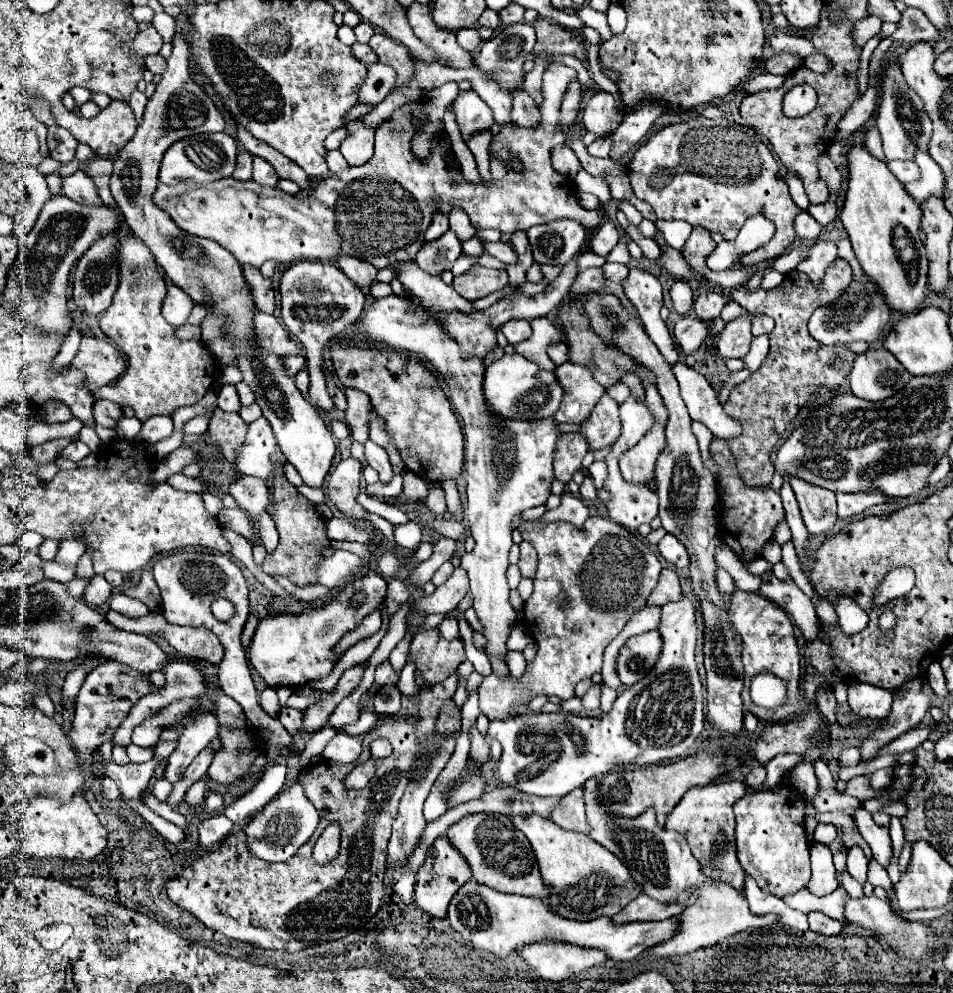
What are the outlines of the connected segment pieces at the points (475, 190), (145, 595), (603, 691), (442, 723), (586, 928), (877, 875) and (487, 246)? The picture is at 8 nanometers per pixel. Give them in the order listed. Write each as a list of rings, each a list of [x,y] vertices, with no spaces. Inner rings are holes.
[[[548,64],[544,72],[544,104],[540,106],[542,114],[542,124],[534,130],[528,128],[502,128],[498,136],[494,136],[490,150],[496,154],[518,154],[520,160],[524,162],[524,172],[512,172],[508,170],[506,178],[500,182],[482,182],[482,184],[468,184],[464,178],[458,182],[452,180],[452,174],[446,170],[448,164],[442,158],[444,154],[444,144],[440,132],[434,140],[434,150],[428,160],[416,160],[410,152],[410,140],[422,126],[424,118],[424,104],[414,102],[406,104],[400,110],[394,112],[394,116],[380,124],[376,130],[376,148],[374,156],[362,164],[362,166],[352,166],[336,174],[334,178],[322,180],[312,184],[312,192],[302,190],[296,196],[284,194],[278,188],[270,186],[260,186],[254,180],[248,182],[238,182],[234,178],[228,177],[215,180],[208,184],[198,185],[190,180],[179,182],[176,186],[166,186],[159,183],[158,190],[154,194],[154,204],[162,208],[164,212],[170,214],[170,218],[186,232],[200,236],[200,238],[210,238],[224,246],[230,254],[240,264],[254,264],[262,266],[266,260],[274,260],[278,264],[292,264],[300,260],[322,260],[322,262],[334,262],[338,256],[354,256],[362,258],[370,264],[374,264],[378,270],[388,268],[400,260],[414,260],[416,252],[424,244],[424,232],[430,224],[432,210],[444,210],[448,214],[454,206],[460,206],[468,216],[474,228],[496,228],[500,232],[516,232],[516,230],[528,230],[538,224],[546,224],[552,220],[578,220],[586,230],[590,231],[597,228],[604,220],[604,214],[600,210],[584,210],[576,202],[576,192],[572,190],[572,182],[568,176],[562,176],[550,168],[550,152],[556,144],[564,144],[566,136],[562,130],[558,130],[558,118],[560,118],[560,102],[562,96],[568,88],[568,82],[576,78],[576,70],[564,66],[564,64]]]
[[[142,572],[142,580],[136,588],[128,588],[124,590],[126,596],[132,596],[140,602],[144,602],[150,612],[158,612],[163,614],[162,608],[160,608],[160,592],[158,592],[158,586],[154,584],[154,576],[152,572]]]
[[[602,684],[602,688],[600,688],[600,706],[602,706],[602,712],[608,712],[612,708],[612,702],[616,700],[616,696],[618,696],[616,690],[612,690],[610,686]]]
[[[448,700],[444,706],[442,706],[442,712],[440,712],[440,718],[436,722],[436,732],[442,734],[442,736],[452,736],[460,730],[460,712],[458,708],[452,704],[452,700]]]
[[[470,878],[454,894],[448,906],[448,920],[450,926],[456,932],[460,932],[462,938],[468,940],[474,948],[492,952],[498,958],[508,958],[514,950],[520,950],[524,944],[530,944],[530,940],[552,938],[552,940],[566,940],[570,944],[578,944],[586,948],[604,950],[612,960],[632,960],[640,956],[644,950],[670,940],[680,928],[676,918],[660,920],[660,922],[628,922],[628,924],[614,924],[608,916],[590,922],[566,920],[554,914],[540,898],[502,894],[484,884],[478,884],[474,878]]]
[[[872,858],[870,860],[870,868],[868,868],[868,882],[872,884],[872,886],[882,886],[882,888],[886,888],[886,892],[890,894],[890,896],[894,896],[894,888],[892,888],[892,882],[890,882],[890,878],[888,878],[888,874],[886,874],[886,870]]]
[[[482,240],[482,244],[484,244],[484,250],[490,256],[498,258],[500,262],[514,264],[514,250],[512,250],[512,246],[508,242],[486,242],[486,240]]]

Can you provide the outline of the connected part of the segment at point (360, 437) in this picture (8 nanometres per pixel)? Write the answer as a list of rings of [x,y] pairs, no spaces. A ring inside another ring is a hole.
[[[342,386],[346,394],[348,408],[345,412],[346,423],[349,426],[352,438],[364,444],[368,440],[368,408],[370,400],[364,392],[356,388]]]

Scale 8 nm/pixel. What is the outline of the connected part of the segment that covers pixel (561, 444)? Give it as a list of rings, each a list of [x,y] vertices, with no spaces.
[[[562,434],[554,450],[554,476],[562,484],[572,480],[572,474],[582,468],[582,458],[588,452],[586,440],[580,434]]]

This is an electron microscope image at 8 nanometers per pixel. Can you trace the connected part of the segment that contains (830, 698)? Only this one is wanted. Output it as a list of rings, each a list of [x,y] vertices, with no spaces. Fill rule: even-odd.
[[[820,688],[816,694],[816,700],[818,700],[818,708],[820,708],[822,716],[826,718],[826,722],[836,724],[836,698],[834,698],[832,690]]]

